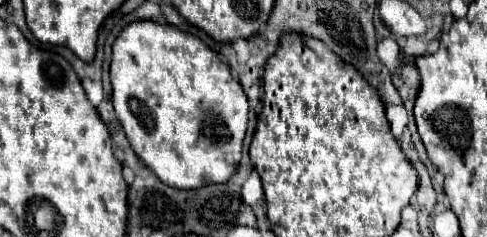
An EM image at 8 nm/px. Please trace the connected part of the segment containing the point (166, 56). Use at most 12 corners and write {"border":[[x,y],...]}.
{"border":[[134,21],[112,103],[188,191],[236,173],[248,99],[198,37]]}

